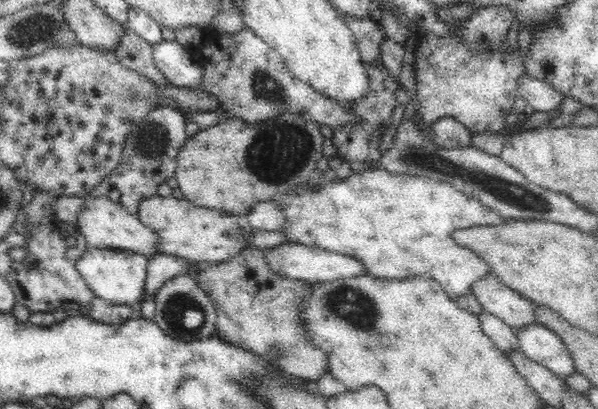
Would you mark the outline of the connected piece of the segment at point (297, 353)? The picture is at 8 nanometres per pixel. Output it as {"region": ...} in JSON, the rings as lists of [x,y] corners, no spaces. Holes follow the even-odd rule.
{"region":[[[250,247],[232,261],[206,264],[196,280],[213,299],[217,312],[215,330],[221,339],[233,346],[255,351],[288,374],[316,382],[328,372],[328,353],[311,341],[308,326],[302,320],[305,302],[311,298],[315,286],[277,273],[267,263],[267,252],[266,248]],[[271,348],[283,351],[275,357]]]}

